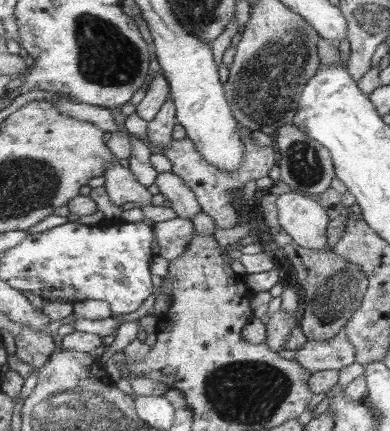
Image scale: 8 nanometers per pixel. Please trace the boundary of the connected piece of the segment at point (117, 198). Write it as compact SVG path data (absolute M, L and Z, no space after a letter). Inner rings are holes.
M120 161L107 165L104 178L103 185L117 206L125 202L140 202L142 206L151 204L153 193L137 180L130 167L123 166Z

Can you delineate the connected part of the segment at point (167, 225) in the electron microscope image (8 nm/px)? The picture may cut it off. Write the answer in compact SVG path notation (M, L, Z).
M179 216L156 223L155 226L159 254L169 262L186 253L196 230L191 220Z

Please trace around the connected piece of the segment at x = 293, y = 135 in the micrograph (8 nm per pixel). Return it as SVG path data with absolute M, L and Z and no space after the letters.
M293 122L282 126L275 134L275 146L279 153L277 165L280 168L280 179L300 193L321 194L331 186L333 178L337 177L336 168L329 148L325 148L321 142L307 135L299 125Z

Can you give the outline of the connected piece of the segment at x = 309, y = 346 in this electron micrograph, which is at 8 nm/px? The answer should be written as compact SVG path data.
M343 330L335 338L331 338L330 340L307 341L307 344L305 344L301 350L296 351L296 361L301 363L312 373L329 369L341 370L341 368L345 368L345 366L355 364L357 360L356 354L355 345L349 340L348 334Z

